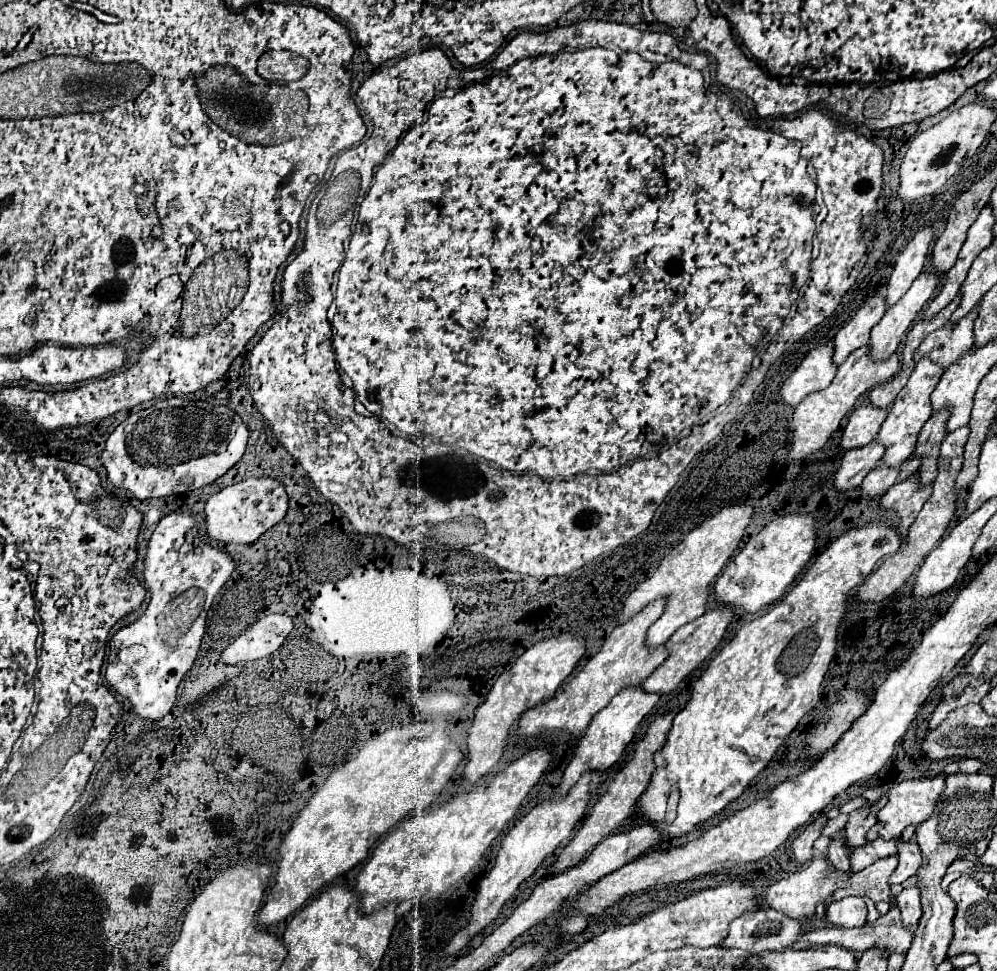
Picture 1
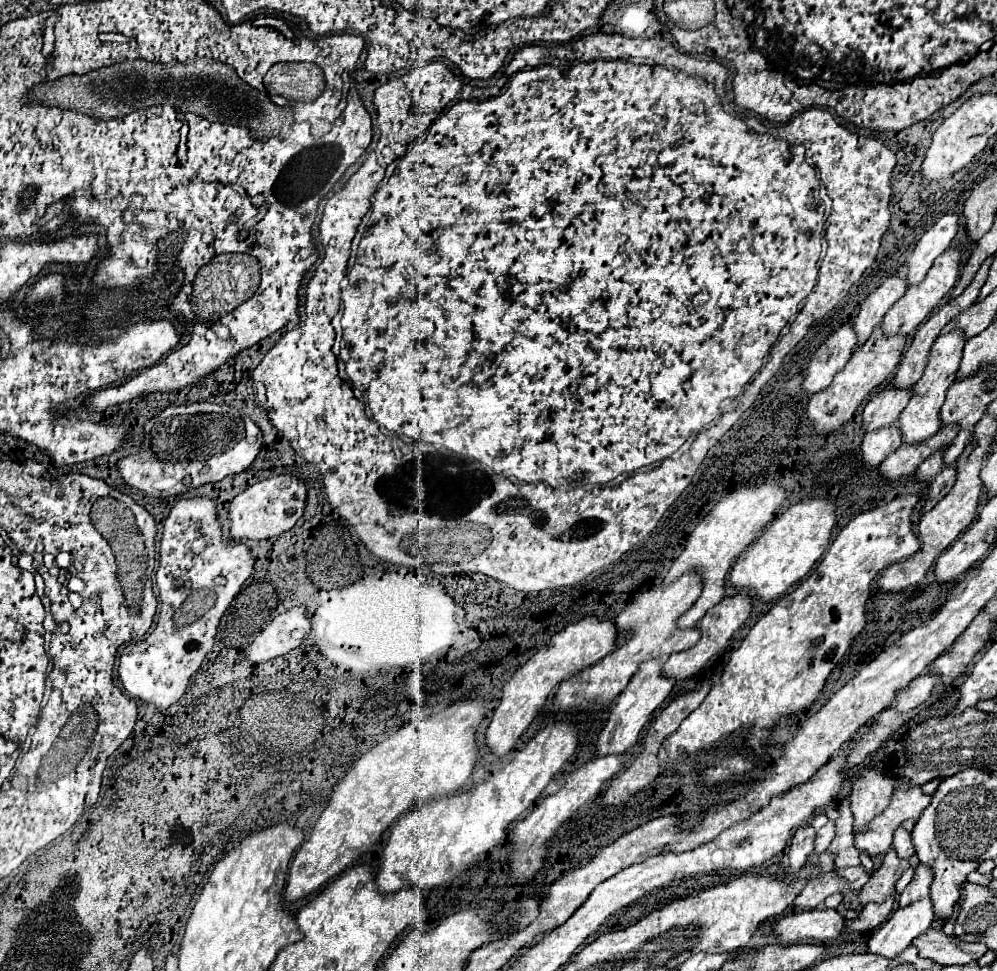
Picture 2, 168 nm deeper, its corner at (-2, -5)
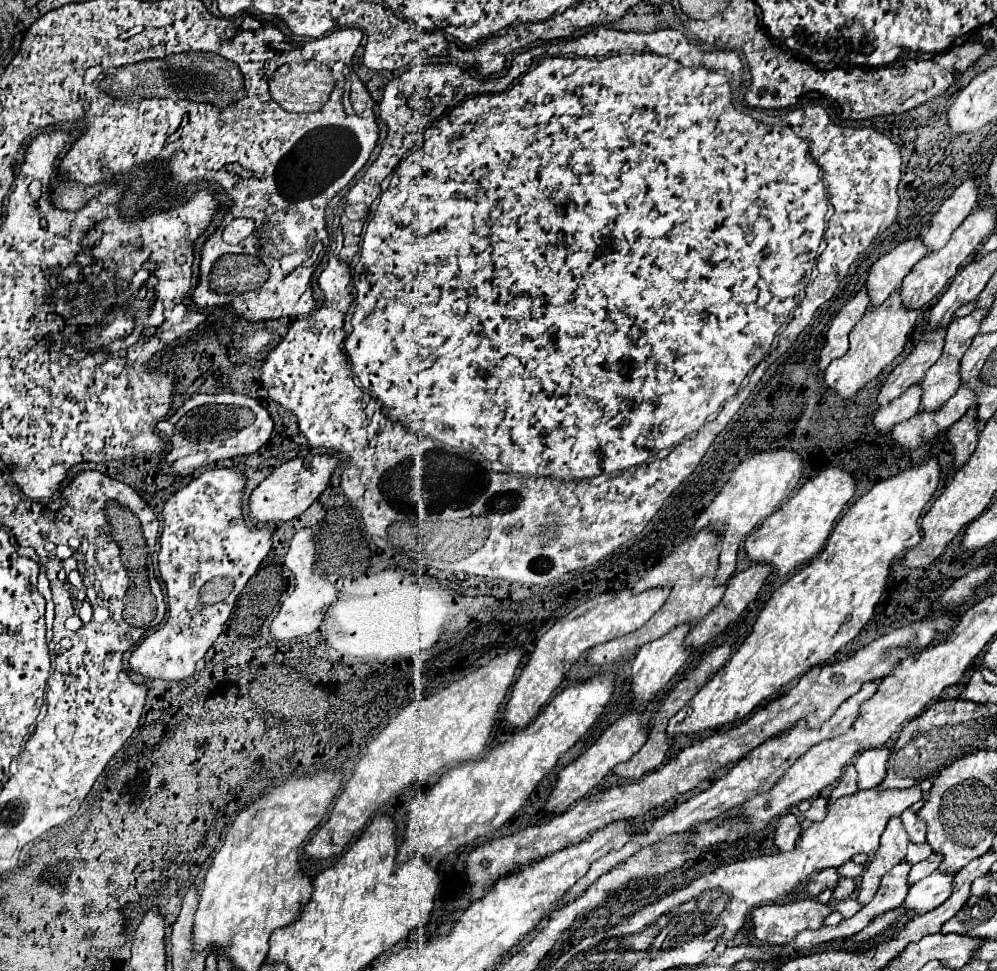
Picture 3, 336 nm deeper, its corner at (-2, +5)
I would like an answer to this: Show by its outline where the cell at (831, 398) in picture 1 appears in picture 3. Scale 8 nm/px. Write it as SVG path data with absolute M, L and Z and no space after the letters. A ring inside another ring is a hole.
M895 290L881 306L877 306L877 310L867 310L863 318L857 322L857 326L853 326L851 330L849 352L843 358L833 360L825 370L825 384L833 388L841 398L855 396L857 390L871 382L885 366L889 366L903 352L909 334L917 322L917 316L917 310L905 308L899 290Z

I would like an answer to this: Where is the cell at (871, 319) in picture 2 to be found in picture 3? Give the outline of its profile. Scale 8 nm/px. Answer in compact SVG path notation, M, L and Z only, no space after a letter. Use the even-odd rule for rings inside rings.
M911 238L897 244L893 250L883 254L869 272L867 288L871 296L871 304L881 304L887 296L901 286L903 278L911 272L911 268L929 252L921 238Z

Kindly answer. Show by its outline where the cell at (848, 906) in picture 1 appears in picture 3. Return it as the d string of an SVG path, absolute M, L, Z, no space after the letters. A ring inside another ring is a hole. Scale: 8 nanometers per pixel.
M797 900L791 904L763 904L751 912L753 934L761 944L785 944L803 930L817 930L831 914L827 904Z

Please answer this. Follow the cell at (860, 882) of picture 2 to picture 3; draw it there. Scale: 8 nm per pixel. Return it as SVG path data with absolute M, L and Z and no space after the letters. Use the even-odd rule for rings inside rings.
M827 868L827 870L821 870L819 874L815 874L813 878L809 878L805 882L805 892L811 894L811 896L817 896L819 892L823 892L825 888L835 888L839 882L839 874L835 868Z

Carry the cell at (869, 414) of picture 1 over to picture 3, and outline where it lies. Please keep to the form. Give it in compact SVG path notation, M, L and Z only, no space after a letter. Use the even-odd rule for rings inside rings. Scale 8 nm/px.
M937 328L921 336L917 346L909 352L909 356L889 374L887 382L883 384L877 402L879 406L885 406L893 398L897 398L901 392L905 392L909 386L921 382L925 372L937 362L937 358L943 352L947 328Z

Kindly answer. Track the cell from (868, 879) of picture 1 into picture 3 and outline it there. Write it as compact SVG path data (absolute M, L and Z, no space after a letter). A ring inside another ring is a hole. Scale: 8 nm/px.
M895 816L887 822L887 828L881 836L881 846L875 852L873 860L867 864L865 874L861 876L861 888L857 892L857 900L867 904L873 894L877 892L877 886L881 882L881 878L895 866L899 864L905 854L907 854L907 844L909 844L909 836L905 834L905 828L901 826L901 818Z

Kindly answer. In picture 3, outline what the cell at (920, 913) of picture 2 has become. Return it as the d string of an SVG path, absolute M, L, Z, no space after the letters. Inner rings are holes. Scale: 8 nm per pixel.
M939 870L933 872L931 876L911 886L903 906L911 908L911 916L921 916L925 912L931 912L953 894L953 878L955 874L949 872L939 872Z

